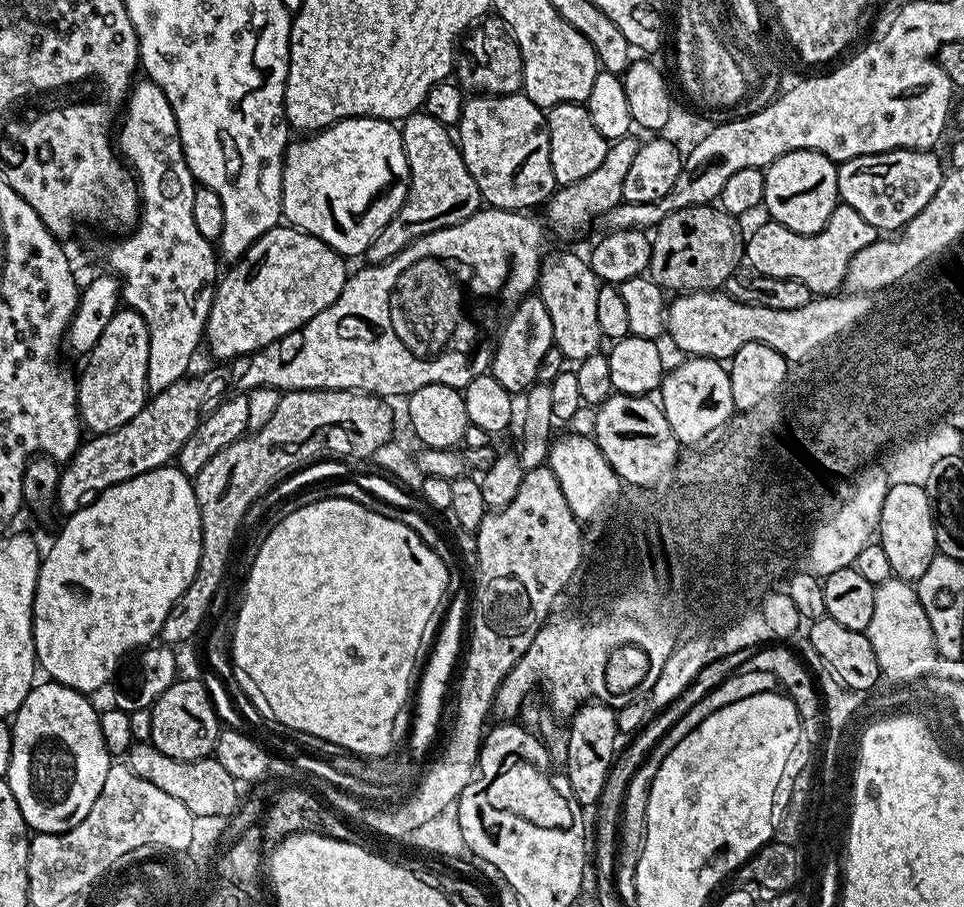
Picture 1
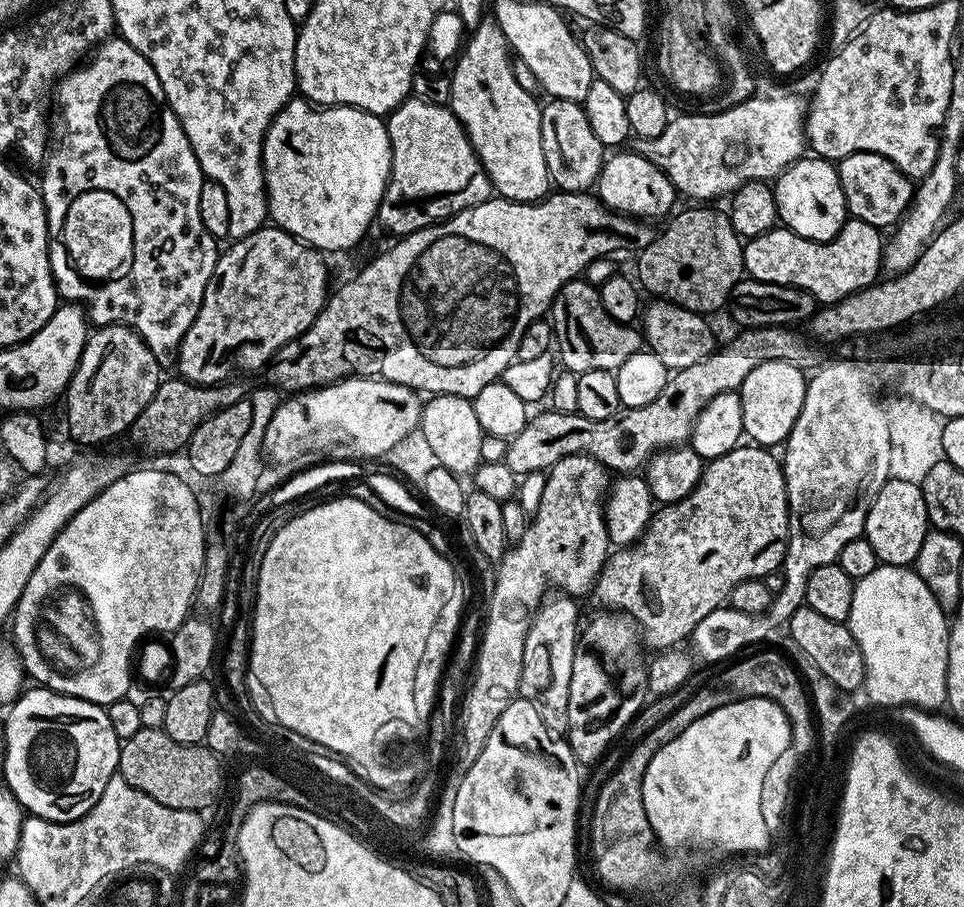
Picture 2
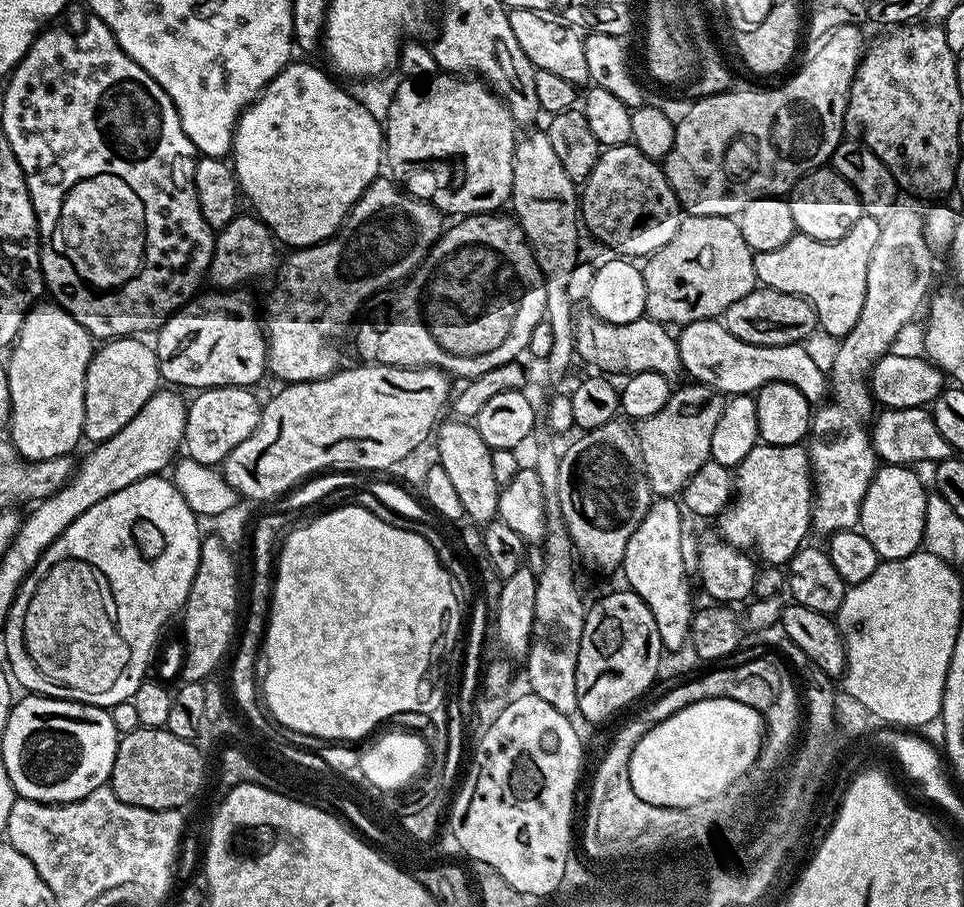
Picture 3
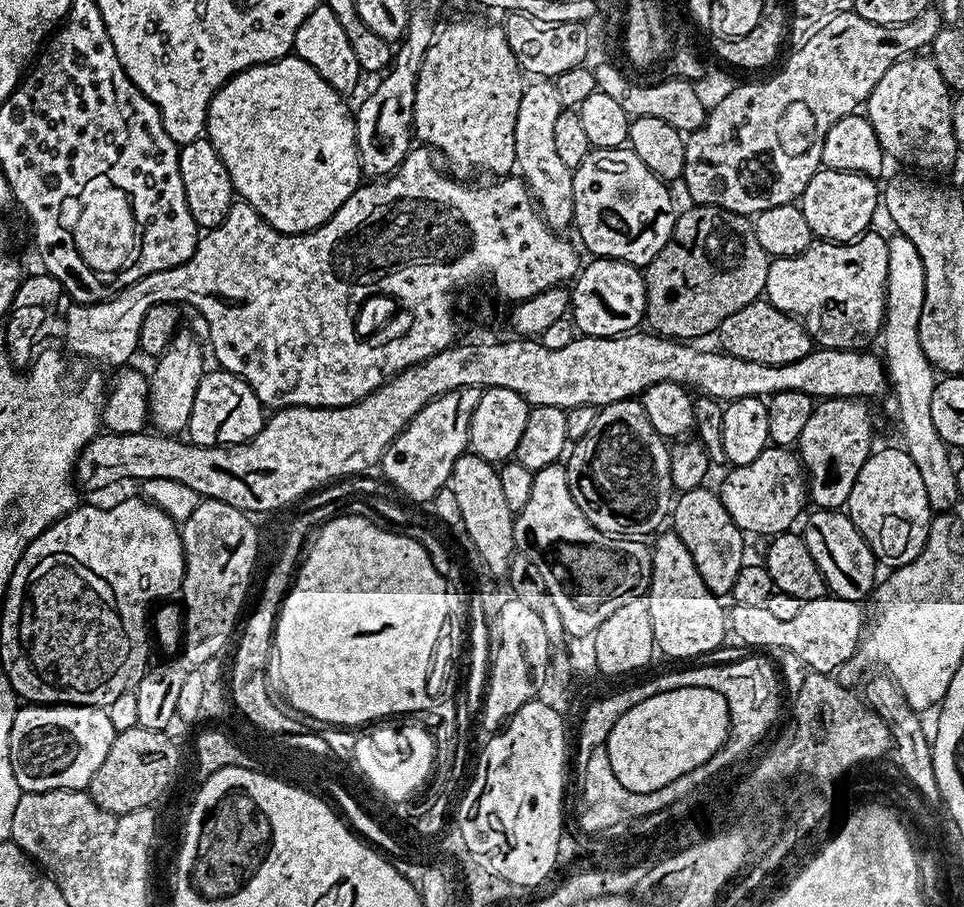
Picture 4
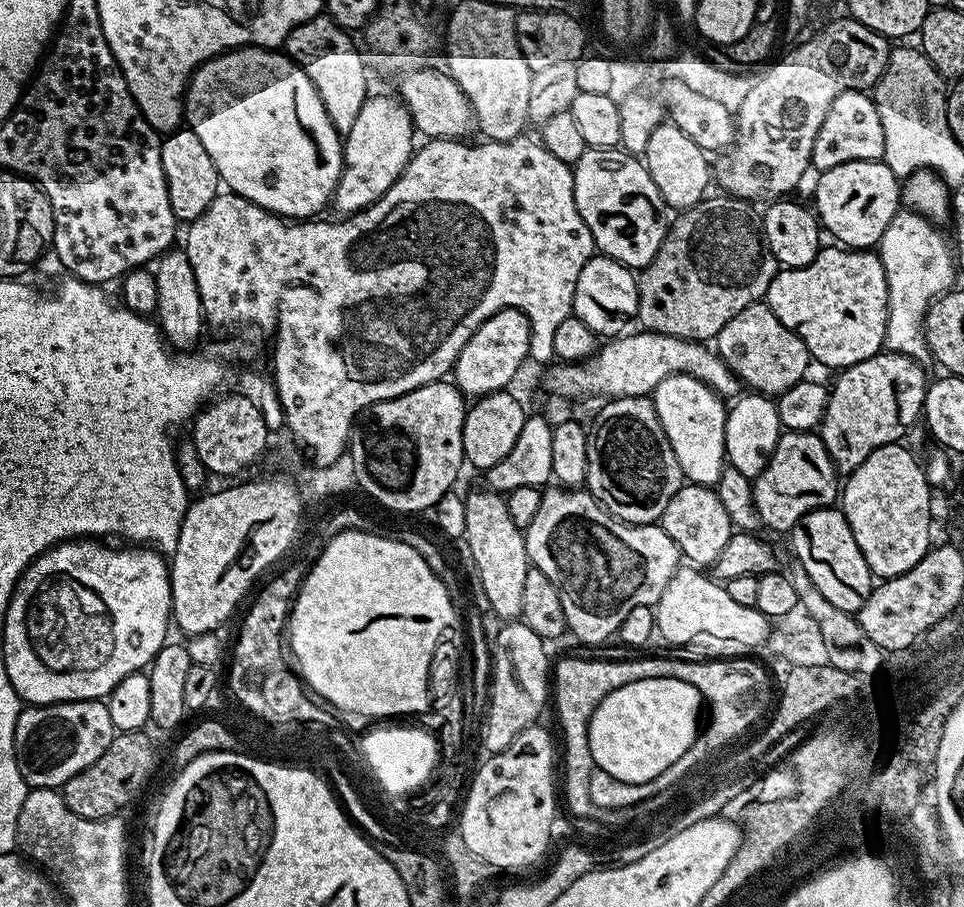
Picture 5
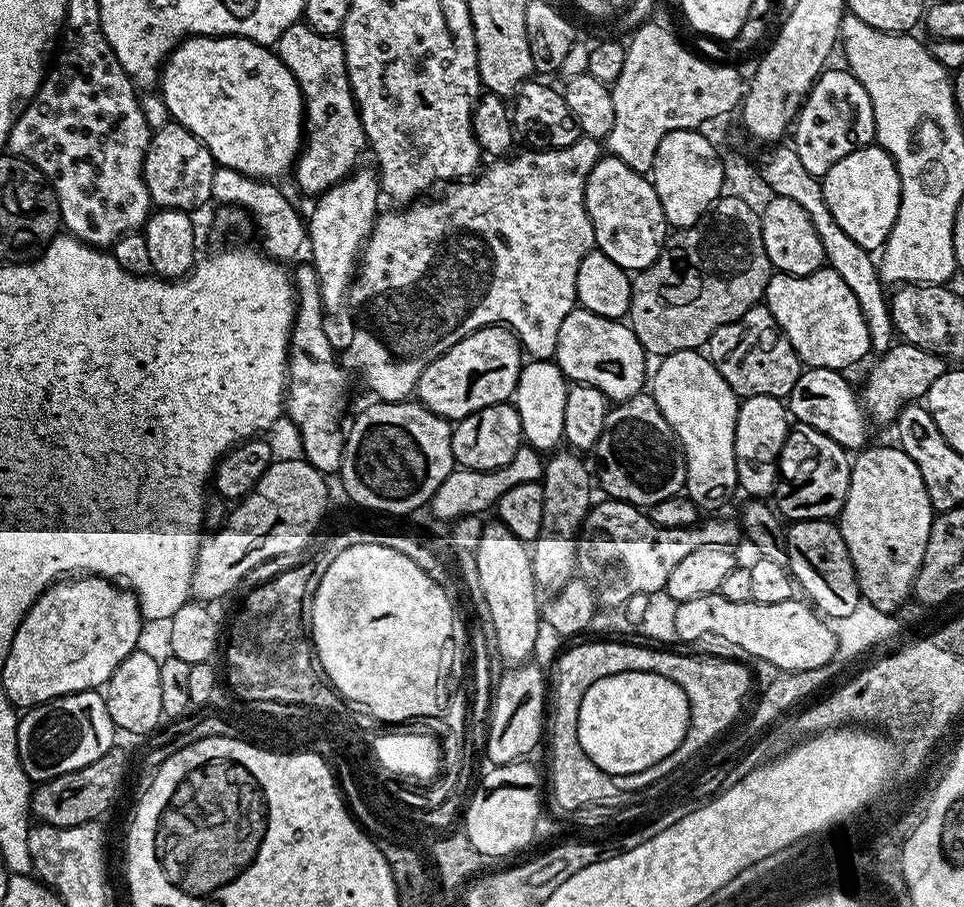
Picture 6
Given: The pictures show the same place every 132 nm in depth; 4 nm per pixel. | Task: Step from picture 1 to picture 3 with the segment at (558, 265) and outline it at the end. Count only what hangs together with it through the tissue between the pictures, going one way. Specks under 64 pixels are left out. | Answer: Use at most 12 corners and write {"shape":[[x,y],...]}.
{"shape":[[590,310],[575,355],[610,376],[685,371],[675,335],[647,316],[627,324]]}

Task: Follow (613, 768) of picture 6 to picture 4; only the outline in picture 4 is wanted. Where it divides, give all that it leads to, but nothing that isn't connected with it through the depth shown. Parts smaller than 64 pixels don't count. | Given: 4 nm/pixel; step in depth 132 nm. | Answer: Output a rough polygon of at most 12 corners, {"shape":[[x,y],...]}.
{"shape":[[690,686],[614,722],[610,766],[653,792],[729,737],[726,698]]}

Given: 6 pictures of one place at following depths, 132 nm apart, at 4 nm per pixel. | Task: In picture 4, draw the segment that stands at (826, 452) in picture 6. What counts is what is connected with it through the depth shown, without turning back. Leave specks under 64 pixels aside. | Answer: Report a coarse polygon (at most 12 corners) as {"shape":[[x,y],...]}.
{"shape":[[769,446],[718,487],[744,534],[789,531],[806,504],[791,447]]}

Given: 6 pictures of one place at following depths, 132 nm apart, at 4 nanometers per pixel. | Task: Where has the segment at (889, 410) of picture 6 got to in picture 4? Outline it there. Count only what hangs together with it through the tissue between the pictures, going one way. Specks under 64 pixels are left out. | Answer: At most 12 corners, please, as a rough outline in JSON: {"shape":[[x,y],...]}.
{"shape":[[821,399],[798,441],[810,500],[840,510],[873,451],[863,399]]}

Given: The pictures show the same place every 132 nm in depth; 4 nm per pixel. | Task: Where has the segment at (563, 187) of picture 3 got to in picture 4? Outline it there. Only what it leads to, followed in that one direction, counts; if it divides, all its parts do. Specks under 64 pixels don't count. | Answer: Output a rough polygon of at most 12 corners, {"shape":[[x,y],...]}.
{"shape":[[553,81],[529,83],[517,171],[553,231],[573,223],[573,169],[555,149]]}

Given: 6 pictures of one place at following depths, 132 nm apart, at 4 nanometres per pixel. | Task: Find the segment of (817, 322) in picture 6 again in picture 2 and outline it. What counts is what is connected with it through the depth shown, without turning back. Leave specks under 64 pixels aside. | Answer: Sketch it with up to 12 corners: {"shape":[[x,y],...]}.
{"shape":[[849,218],[823,244],[777,226],[744,244],[754,280],[821,305],[871,288],[882,232]]}

